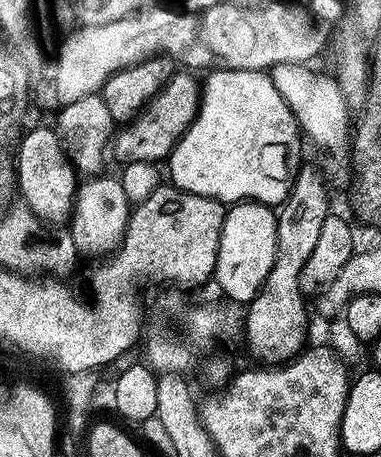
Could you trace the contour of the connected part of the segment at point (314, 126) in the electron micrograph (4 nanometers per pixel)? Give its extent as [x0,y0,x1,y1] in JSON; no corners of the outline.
[269,63,351,186]

